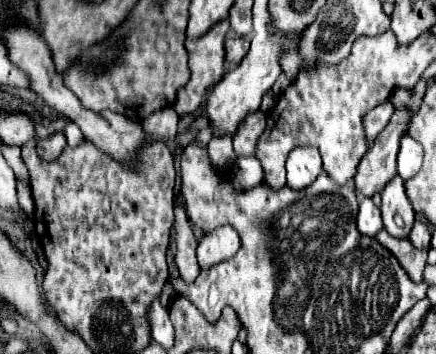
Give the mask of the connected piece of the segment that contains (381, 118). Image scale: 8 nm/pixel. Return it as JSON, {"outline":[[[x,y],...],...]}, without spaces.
{"outline":[[[386,100],[386,102],[378,104],[374,110],[370,110],[370,114],[364,116],[364,130],[366,130],[366,136],[370,142],[386,128],[392,114],[394,114],[394,106],[390,100]]]}

